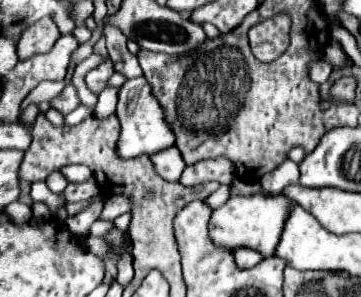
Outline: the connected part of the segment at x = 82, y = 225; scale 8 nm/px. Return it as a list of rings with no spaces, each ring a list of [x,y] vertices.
[[[96,201],[92,207],[88,207],[86,211],[82,211],[76,217],[68,217],[66,219],[66,227],[76,235],[76,237],[86,237],[90,231],[90,225],[100,217],[102,213],[102,203]]]

